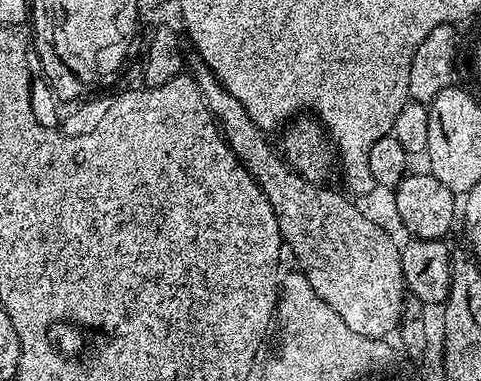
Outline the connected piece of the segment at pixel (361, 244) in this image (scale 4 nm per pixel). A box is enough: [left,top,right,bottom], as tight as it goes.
[188,59,404,339]

